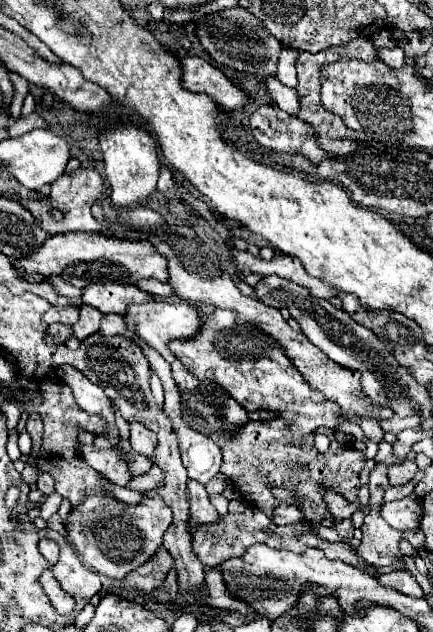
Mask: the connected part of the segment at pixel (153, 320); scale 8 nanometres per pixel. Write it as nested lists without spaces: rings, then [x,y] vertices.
[[[145,302],[145,304],[131,304],[129,312],[125,314],[125,320],[129,324],[133,324],[139,332],[139,336],[153,346],[167,362],[175,360],[175,354],[169,350],[169,342],[171,340],[189,340],[195,338],[199,334],[201,328],[201,318],[195,312],[195,308],[191,304],[185,302]]]

